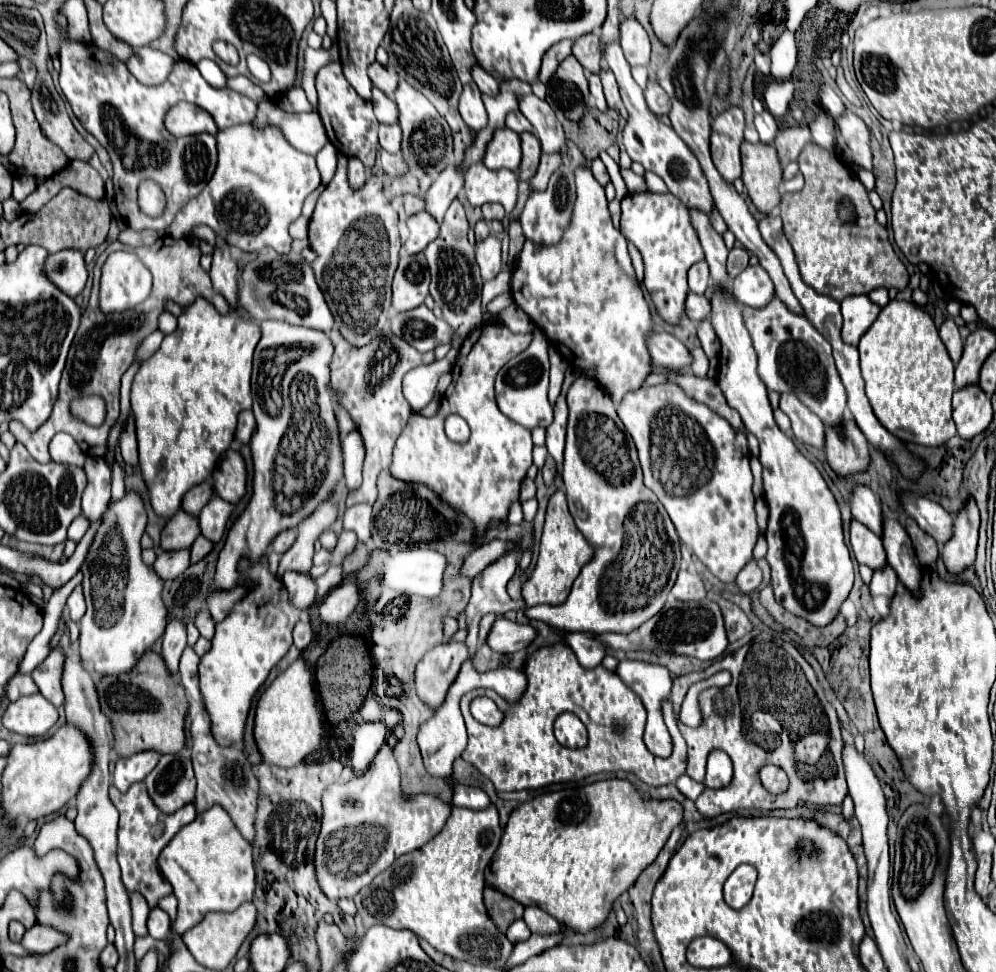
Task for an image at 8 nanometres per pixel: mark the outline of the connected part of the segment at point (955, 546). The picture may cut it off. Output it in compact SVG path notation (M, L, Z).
M970 499L966 507L954 519L954 535L942 547L942 559L948 573L958 575L974 565L976 559L976 543L978 543L978 525L980 515L976 503Z

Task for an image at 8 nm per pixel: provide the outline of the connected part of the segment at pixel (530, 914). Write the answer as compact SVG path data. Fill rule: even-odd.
M526 907L522 919L528 925L530 933L536 933L536 935L556 935L556 933L562 933L560 923L556 919L552 919L546 911L538 909L538 907Z

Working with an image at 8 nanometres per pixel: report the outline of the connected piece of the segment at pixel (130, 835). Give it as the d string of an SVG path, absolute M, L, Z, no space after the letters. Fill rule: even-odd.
M144 783L132 785L126 793L120 793L112 785L110 787L110 801L114 803L114 807L120 813L120 823L118 823L118 863L120 863L120 869L122 869L122 883L130 893L144 895L148 905L156 907L158 899L172 893L170 883L160 875L158 855L184 825L188 825L188 823L192 823L196 819L196 807L194 807L194 803L188 803L180 811L176 811L172 815L160 813L160 809L148 797Z

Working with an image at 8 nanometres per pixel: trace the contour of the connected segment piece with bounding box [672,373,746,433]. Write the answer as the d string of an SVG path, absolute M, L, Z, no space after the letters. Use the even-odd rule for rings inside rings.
M682 373L682 375L676 375L672 377L672 381L676 381L688 395L692 395L696 401L700 403L706 403L712 411L716 411L718 415L722 415L736 431L742 431L746 433L744 429L744 423L740 419L740 413L732 407L728 407L720 387L716 387L716 381L712 379L702 379L702 377L696 377L692 373Z

